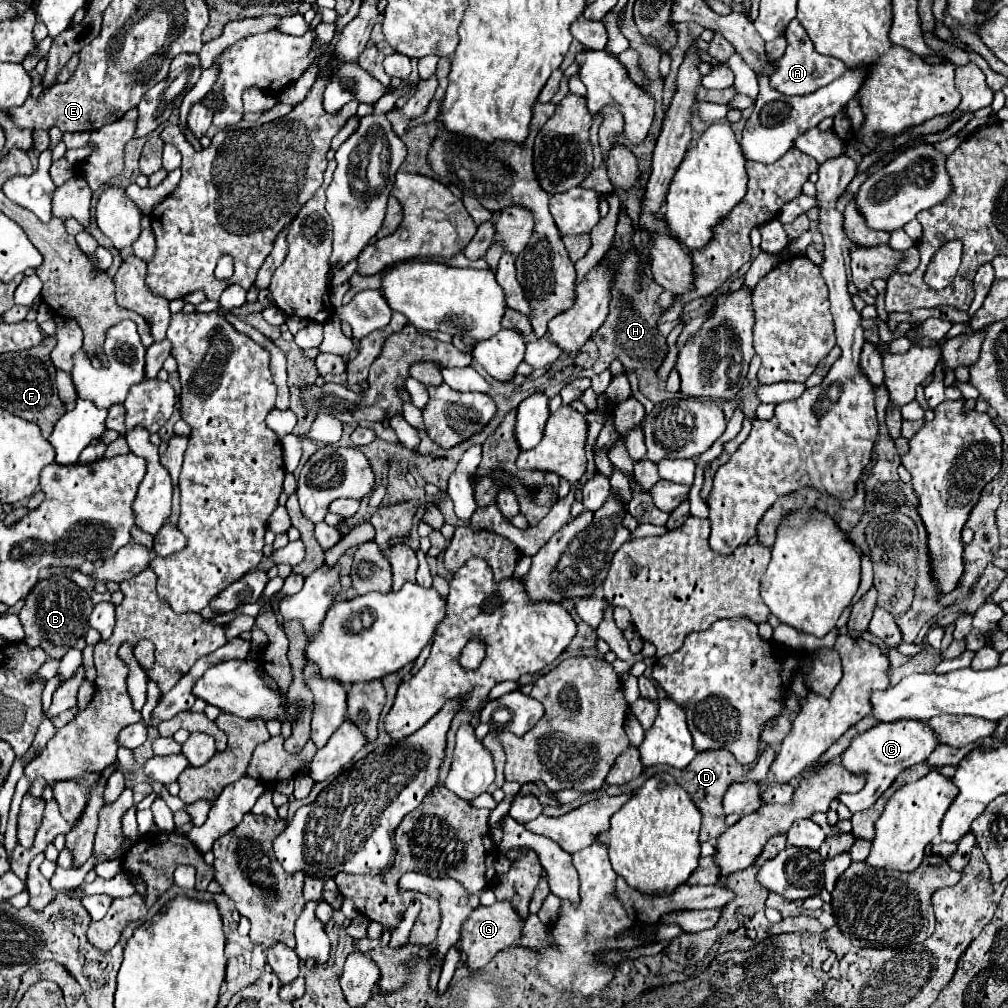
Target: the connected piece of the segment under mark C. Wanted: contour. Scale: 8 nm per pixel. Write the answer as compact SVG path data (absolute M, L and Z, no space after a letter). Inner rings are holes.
M896 720L890 724L876 724L868 732L856 736L850 748L842 754L840 762L848 770L862 770L868 776L868 780L866 780L866 786L858 794L842 794L840 802L846 804L850 812L868 810L902 770L924 762L934 752L934 748L938 746L938 736L930 734L928 730L930 728L926 728L926 722Z

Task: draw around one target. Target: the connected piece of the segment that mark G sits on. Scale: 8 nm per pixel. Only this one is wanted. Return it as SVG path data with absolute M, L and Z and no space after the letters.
M496 902L490 908L478 906L470 918L462 924L460 928L460 940L458 940L458 950L464 956L464 964L470 972L482 970L500 950L508 946L516 946L520 942L520 932L522 932L522 920L512 908L510 902Z

